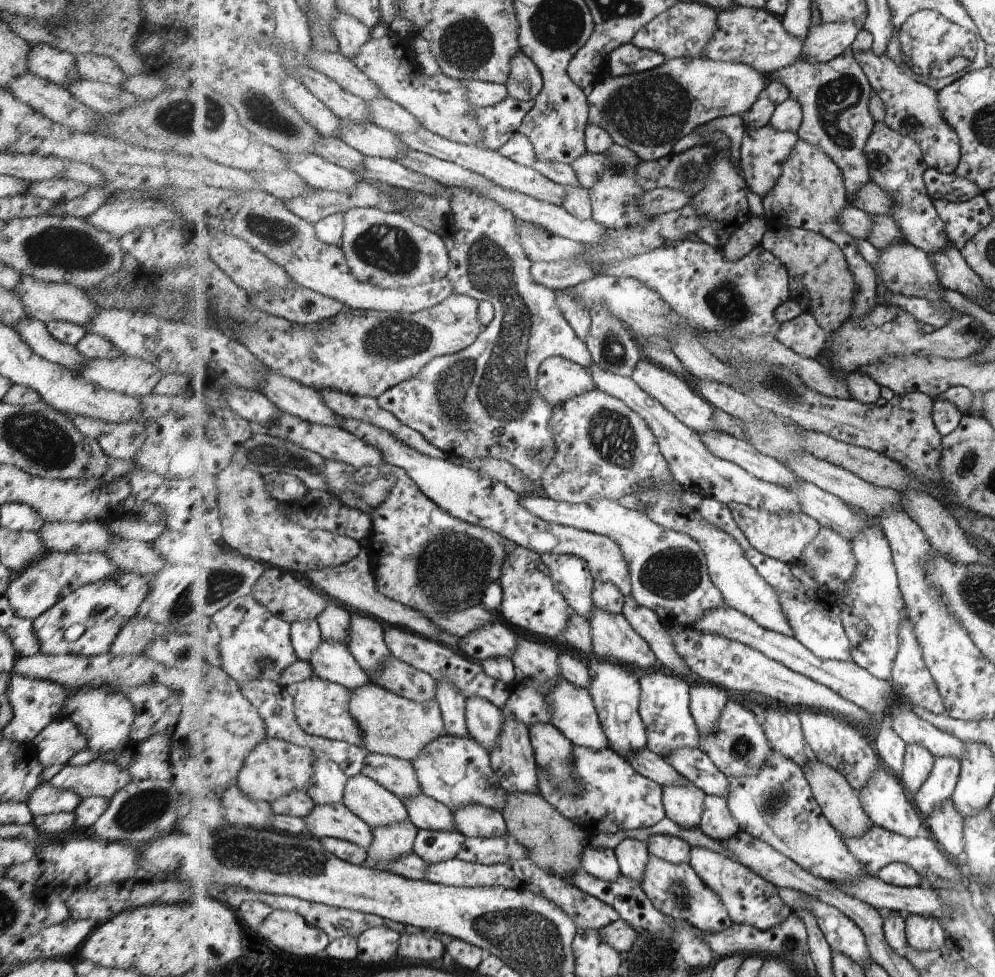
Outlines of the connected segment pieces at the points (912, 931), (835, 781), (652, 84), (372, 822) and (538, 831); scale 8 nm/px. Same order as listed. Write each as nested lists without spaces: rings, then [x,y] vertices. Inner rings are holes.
[[[907,914],[906,933],[908,944],[920,951],[928,951],[946,944],[947,935],[937,917]]]
[[[812,753],[803,770],[810,782],[815,800],[822,806],[823,814],[842,836],[845,838],[860,837],[874,826],[863,808],[862,799],[857,790],[851,786],[849,779],[841,771]]]
[[[707,56],[667,59],[661,66],[639,74],[609,76],[589,91],[589,124],[604,128],[617,145],[636,152],[643,161],[669,156],[675,144],[699,127],[719,118],[741,114],[751,108],[766,90],[769,78],[752,66],[735,62],[714,61]]]
[[[363,772],[347,778],[342,803],[373,829],[410,819],[406,803]]]
[[[517,791],[507,793],[505,808],[502,810],[505,817],[508,832],[514,841],[519,841],[527,847],[529,858],[533,859],[542,869],[563,878],[572,877],[575,871],[582,868],[582,852],[584,846],[589,842],[591,834],[586,832],[575,821],[563,816],[542,794]]]

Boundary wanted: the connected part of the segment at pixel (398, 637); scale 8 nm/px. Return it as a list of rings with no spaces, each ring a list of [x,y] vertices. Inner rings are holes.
[[[386,625],[385,640],[390,648],[393,657],[400,658],[403,662],[414,666],[417,670],[428,672],[436,682],[449,679],[457,685],[466,698],[481,697],[490,700],[499,708],[504,708],[510,700],[511,687],[499,679],[493,678],[484,669],[482,663],[467,657],[461,652],[457,652],[453,647],[430,639],[415,631],[405,630],[403,627]]]

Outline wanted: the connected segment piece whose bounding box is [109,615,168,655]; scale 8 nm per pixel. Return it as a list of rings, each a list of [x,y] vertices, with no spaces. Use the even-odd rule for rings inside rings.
[[[133,615],[115,635],[113,642],[110,644],[109,652],[112,655],[137,655],[143,653],[147,644],[157,638],[167,627],[154,623],[148,618],[139,618]]]

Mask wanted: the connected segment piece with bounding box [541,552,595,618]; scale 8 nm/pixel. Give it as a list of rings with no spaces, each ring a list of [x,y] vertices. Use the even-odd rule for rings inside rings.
[[[550,552],[541,556],[543,562],[552,570],[557,590],[563,593],[573,610],[589,618],[595,606],[595,580],[588,562],[583,557],[567,553]]]

